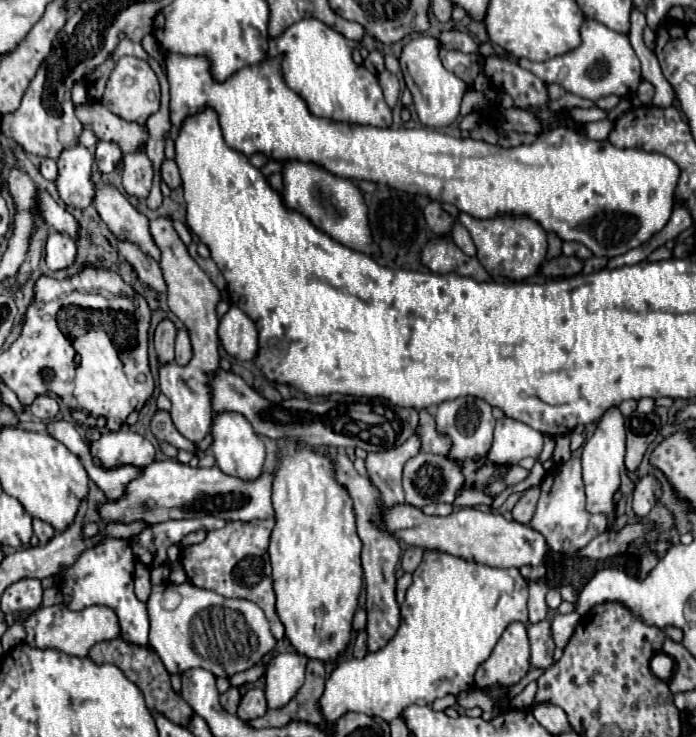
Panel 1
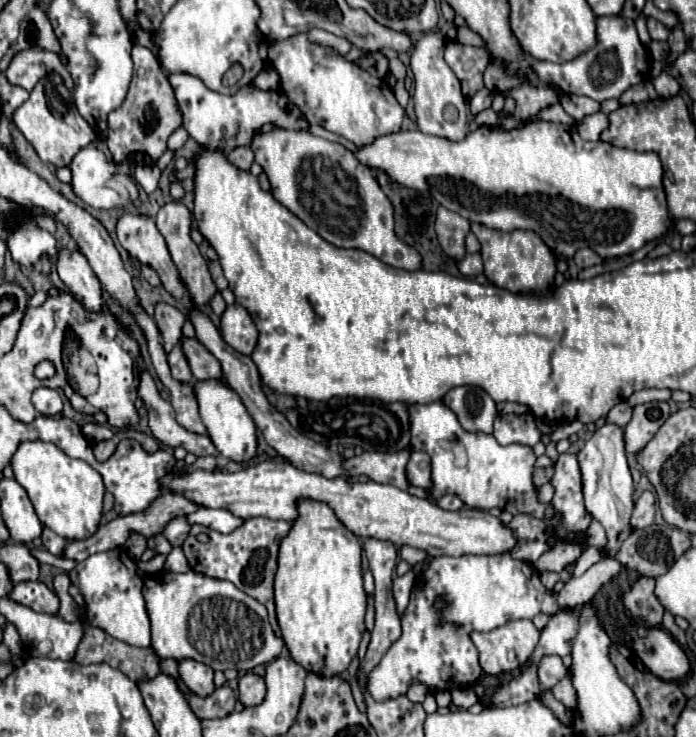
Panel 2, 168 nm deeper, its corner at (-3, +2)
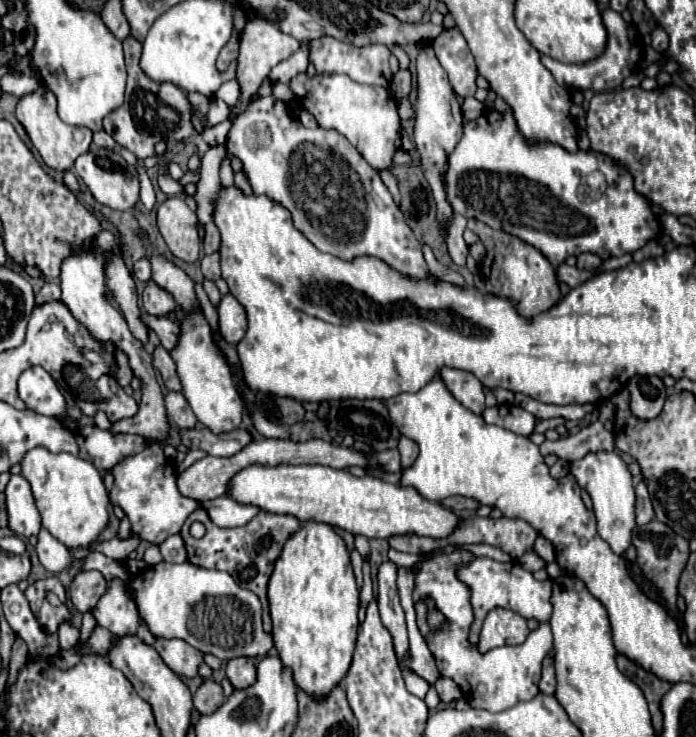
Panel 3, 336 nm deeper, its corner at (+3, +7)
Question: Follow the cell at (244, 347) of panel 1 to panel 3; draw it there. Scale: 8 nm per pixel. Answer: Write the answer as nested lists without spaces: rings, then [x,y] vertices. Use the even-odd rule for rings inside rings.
[[[228,293],[222,297],[220,305],[218,305],[218,327],[222,337],[230,343],[230,345],[238,345],[240,339],[246,333],[246,311],[244,307]]]

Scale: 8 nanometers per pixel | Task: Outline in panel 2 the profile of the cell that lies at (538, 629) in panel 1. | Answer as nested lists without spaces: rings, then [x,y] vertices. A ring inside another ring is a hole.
[[[560,656],[542,658],[542,662],[538,666],[538,676],[540,676],[542,690],[552,690],[566,674],[568,674],[568,668],[562,664]]]

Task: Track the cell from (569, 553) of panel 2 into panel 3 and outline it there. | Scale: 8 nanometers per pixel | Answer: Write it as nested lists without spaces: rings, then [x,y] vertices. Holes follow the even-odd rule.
[[[528,551],[528,553],[524,553],[520,559],[518,559],[518,563],[526,569],[526,571],[538,571],[538,569],[544,569],[546,567],[546,561],[542,559],[542,557],[538,557],[534,551]]]

